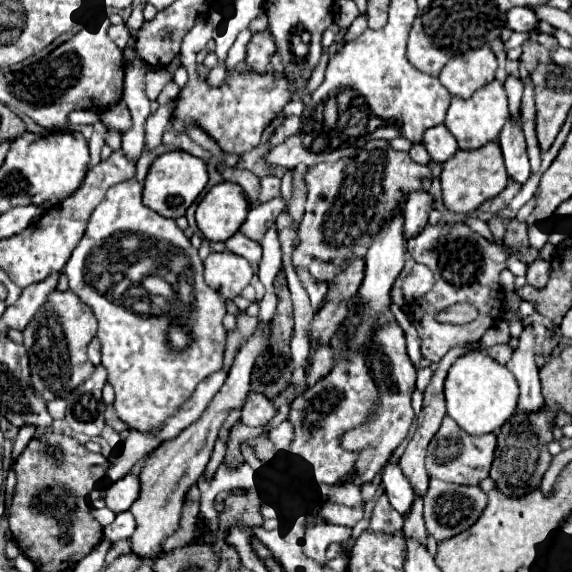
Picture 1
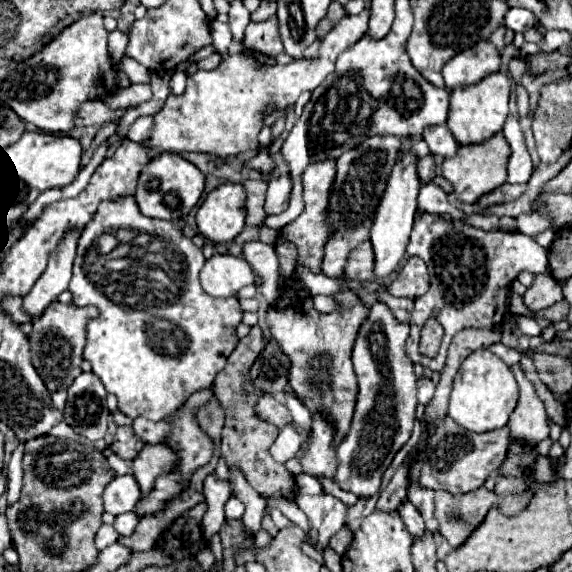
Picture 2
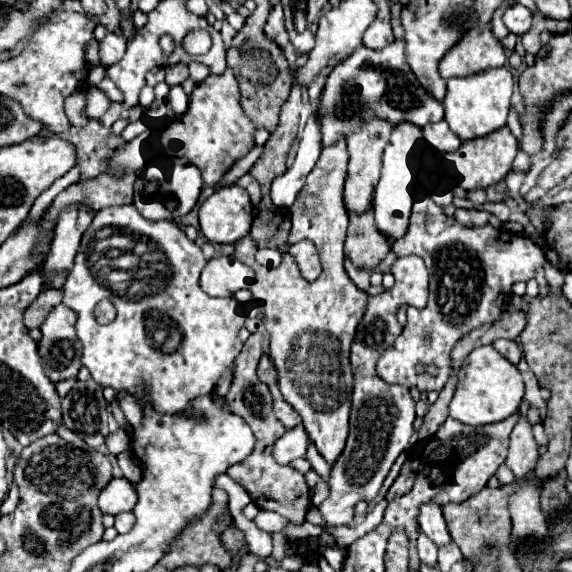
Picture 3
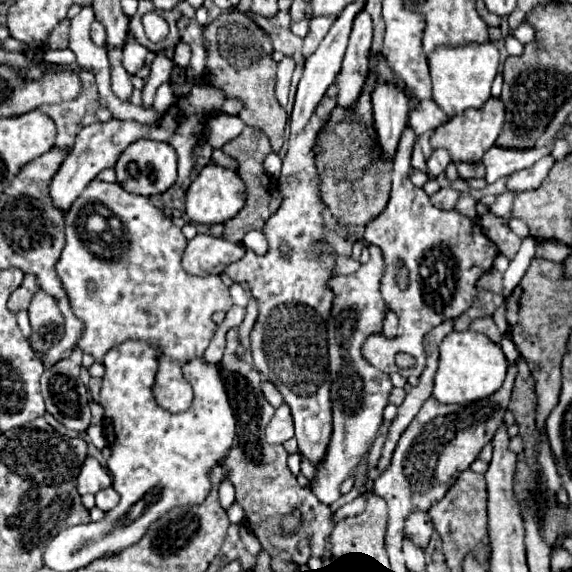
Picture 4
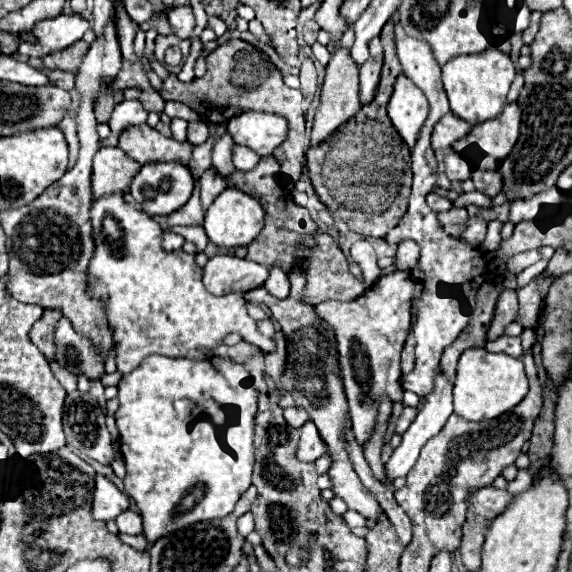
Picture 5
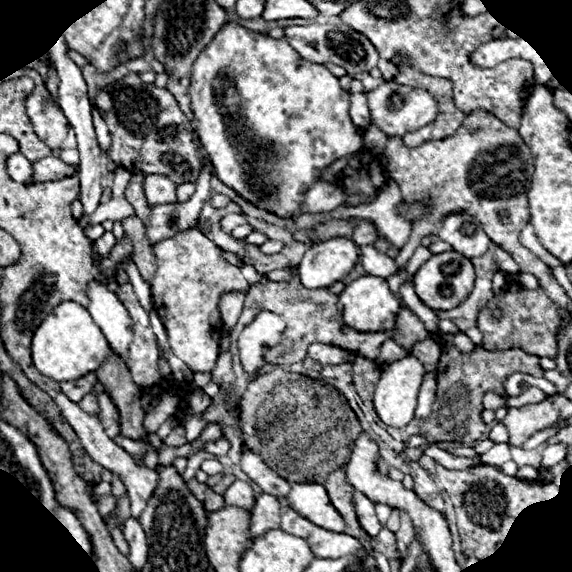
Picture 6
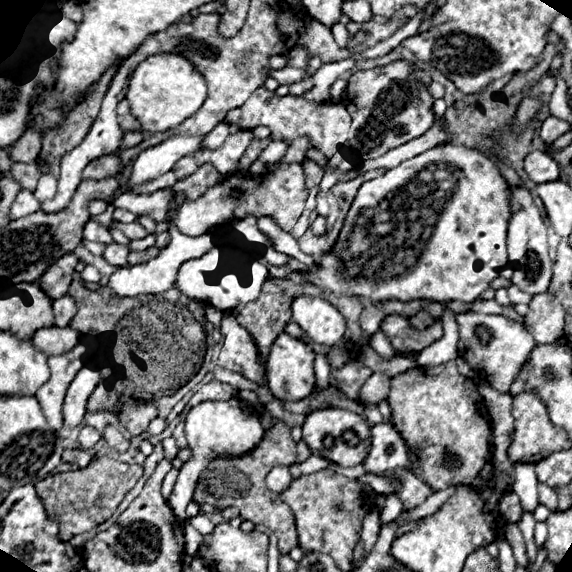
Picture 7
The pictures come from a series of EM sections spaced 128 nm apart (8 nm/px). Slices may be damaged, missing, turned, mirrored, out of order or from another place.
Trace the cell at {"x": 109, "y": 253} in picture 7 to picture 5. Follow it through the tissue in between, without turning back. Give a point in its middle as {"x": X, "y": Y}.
{"x": 440, "y": 204}

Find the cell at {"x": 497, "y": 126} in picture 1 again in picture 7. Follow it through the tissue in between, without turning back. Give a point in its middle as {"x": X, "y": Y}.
{"x": 6, "y": 364}

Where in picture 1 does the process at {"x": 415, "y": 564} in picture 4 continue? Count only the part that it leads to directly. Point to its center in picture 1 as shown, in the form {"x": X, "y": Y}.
{"x": 400, "y": 492}

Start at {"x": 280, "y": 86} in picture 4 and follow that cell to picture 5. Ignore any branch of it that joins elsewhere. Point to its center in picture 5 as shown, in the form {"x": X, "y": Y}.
{"x": 309, "y": 85}

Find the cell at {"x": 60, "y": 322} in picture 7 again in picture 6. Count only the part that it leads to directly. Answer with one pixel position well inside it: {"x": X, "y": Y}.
{"x": 239, "y": 493}

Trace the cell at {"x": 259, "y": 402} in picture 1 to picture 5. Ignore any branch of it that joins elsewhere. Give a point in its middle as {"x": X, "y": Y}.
{"x": 296, "y": 417}

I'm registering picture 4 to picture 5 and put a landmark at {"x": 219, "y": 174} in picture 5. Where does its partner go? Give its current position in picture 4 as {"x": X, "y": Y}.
{"x": 202, "y": 153}

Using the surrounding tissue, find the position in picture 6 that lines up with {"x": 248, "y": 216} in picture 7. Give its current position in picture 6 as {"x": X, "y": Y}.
{"x": 208, "y": 301}

